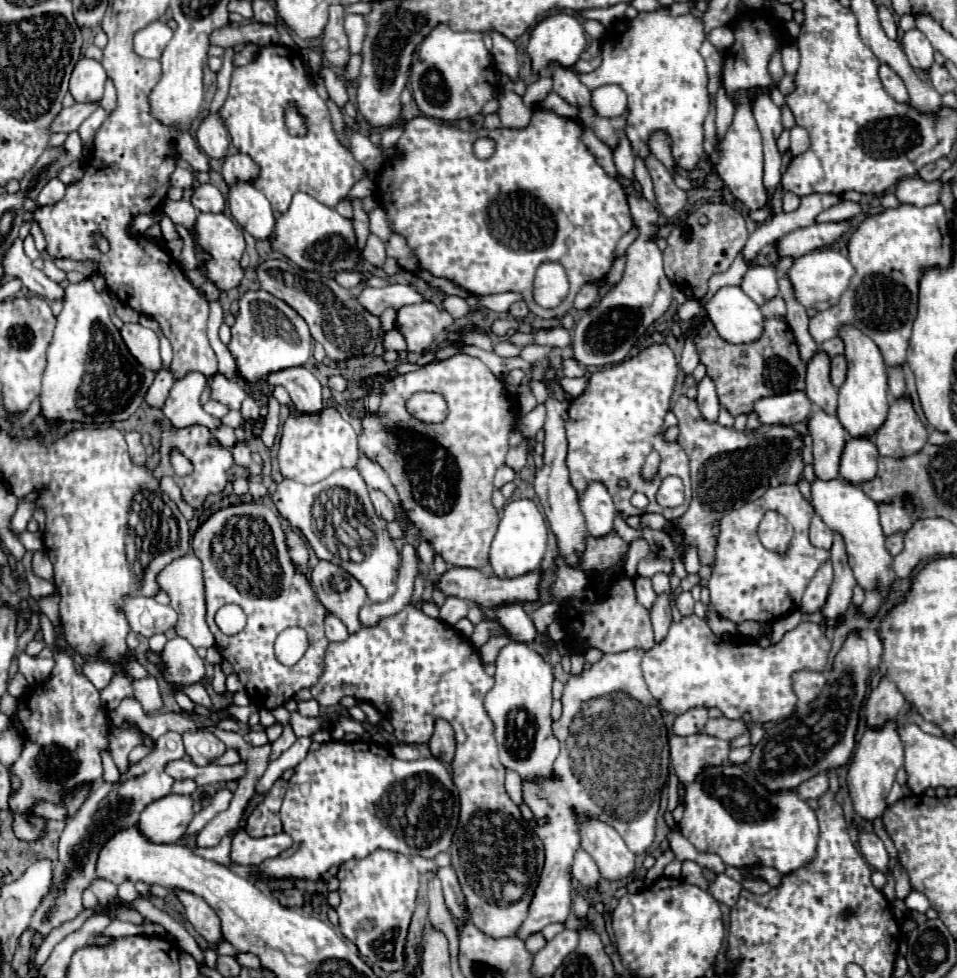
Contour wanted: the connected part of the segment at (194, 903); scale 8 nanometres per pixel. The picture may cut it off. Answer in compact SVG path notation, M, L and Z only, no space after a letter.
M176 893L180 903L186 909L188 921L194 925L194 929L210 943L210 945L220 945L224 941L222 929L220 929L220 919L216 911L202 899L192 893Z

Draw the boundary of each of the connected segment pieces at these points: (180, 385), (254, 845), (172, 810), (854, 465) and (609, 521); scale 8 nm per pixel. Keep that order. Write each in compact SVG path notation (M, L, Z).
M192 371L174 383L170 395L164 403L164 417L174 427L190 427L190 425L206 425L210 429L220 427L220 419L208 415L200 403L200 395L206 389L206 375Z
M240 829L232 841L230 861L234 865L242 865L242 867L260 865L268 857L278 857L290 845L292 845L292 839L286 833L254 839L244 829Z
M170 793L150 803L150 807L142 811L138 829L152 843L176 843L184 835L190 819L194 817L192 807L192 797Z
M854 439L846 441L842 461L840 461L840 477L850 479L850 483L866 483L866 479L874 479L878 471L878 449L870 439Z
M590 483L580 499L580 509L586 517L592 537L602 537L614 531L614 501L602 483Z

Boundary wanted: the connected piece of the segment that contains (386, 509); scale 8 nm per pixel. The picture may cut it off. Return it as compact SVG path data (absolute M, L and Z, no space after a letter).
M372 489L372 491L370 491L370 499L372 499L372 503L374 503L376 513L378 513L382 519L386 519L386 521L394 521L394 519L396 519L396 515L394 515L394 505L390 503L390 499L386 499L386 495L384 495L382 491Z

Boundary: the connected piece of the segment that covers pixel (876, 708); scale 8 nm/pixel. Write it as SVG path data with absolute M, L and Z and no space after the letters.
M884 675L880 679L878 687L872 689L872 693L866 701L866 725L882 727L886 723L886 719L892 719L904 707L906 707L904 695L898 691L896 683Z

